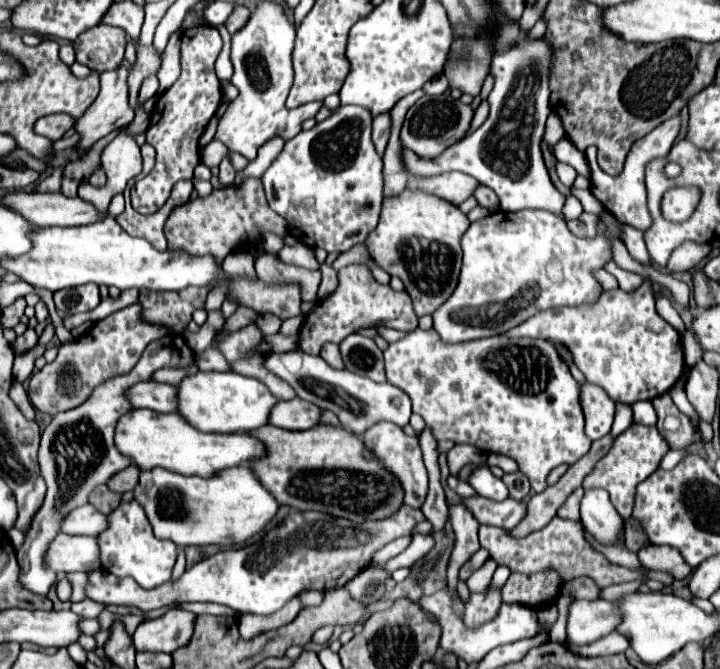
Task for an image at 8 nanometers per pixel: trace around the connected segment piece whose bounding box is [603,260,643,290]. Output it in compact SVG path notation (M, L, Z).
M609 260L603 268L605 268L609 274L613 274L613 276L617 278L621 290L637 290L637 288L641 286L641 282L643 282L643 278L641 278L639 274L631 274L631 272L621 270L613 260Z

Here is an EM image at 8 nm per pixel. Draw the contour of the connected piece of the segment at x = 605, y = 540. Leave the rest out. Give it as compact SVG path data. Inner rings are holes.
M585 490L585 498L581 502L581 522L603 546L617 546L617 540L623 538L623 518L611 504L605 490Z

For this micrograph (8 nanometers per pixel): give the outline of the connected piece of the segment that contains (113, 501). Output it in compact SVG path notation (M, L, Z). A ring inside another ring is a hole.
M97 486L91 494L89 494L89 504L93 504L101 514L109 514L113 512L113 508L119 506L121 494L111 492L107 486Z

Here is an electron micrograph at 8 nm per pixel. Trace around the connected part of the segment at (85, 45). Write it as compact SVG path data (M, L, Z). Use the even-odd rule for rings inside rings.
M105 24L85 30L73 42L77 52L77 62L97 72L117 68L117 64L123 62L125 44L127 44L127 32Z

